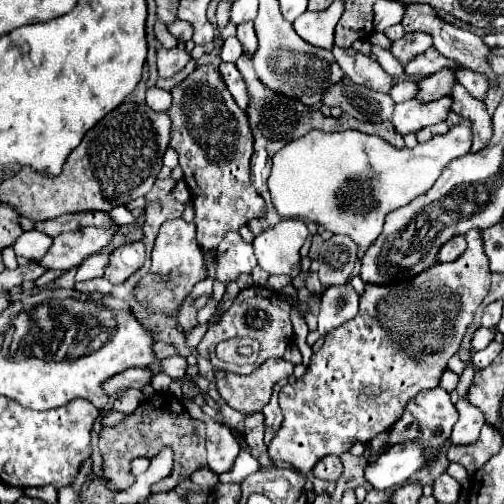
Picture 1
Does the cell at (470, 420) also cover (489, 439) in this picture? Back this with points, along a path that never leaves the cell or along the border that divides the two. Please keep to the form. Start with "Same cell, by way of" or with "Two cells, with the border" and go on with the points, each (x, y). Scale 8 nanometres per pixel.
Two cells, with the border (453, 445), (472, 445), (479, 438), (481, 429), (484, 427), (485, 423)

